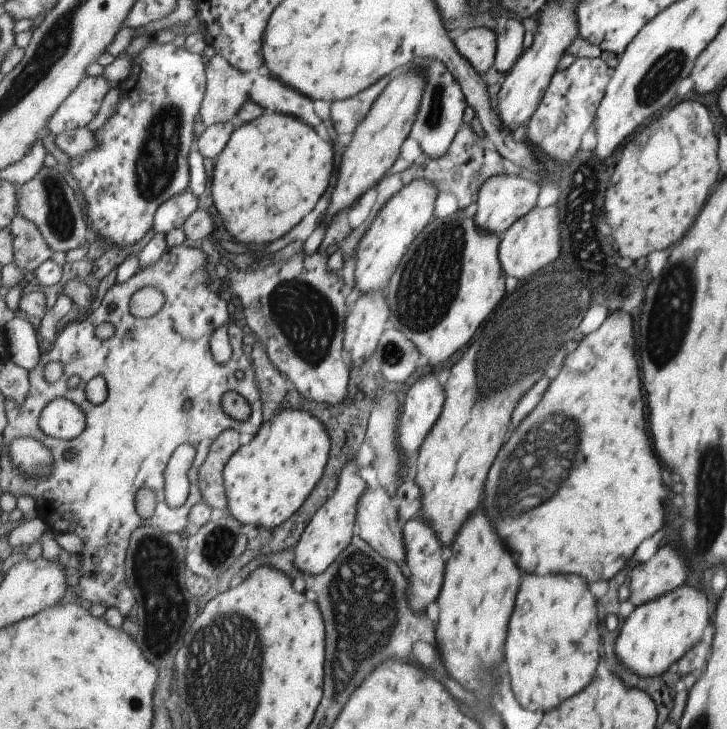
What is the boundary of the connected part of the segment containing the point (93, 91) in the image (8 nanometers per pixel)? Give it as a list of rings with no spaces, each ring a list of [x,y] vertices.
[[[103,75],[87,77],[60,106],[47,132],[58,136],[79,127],[86,127],[101,110],[101,104],[111,87]]]

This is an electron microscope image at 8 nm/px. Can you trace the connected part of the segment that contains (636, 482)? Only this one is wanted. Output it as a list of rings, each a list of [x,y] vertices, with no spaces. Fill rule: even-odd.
[[[615,312],[611,314],[605,324],[589,334],[587,338],[581,340],[579,348],[567,356],[565,368],[561,374],[551,382],[551,386],[543,395],[543,400],[539,403],[539,408],[533,410],[523,424],[513,432],[511,440],[505,444],[501,450],[497,462],[493,464],[493,470],[489,474],[489,486],[487,486],[487,500],[485,506],[489,514],[493,514],[493,522],[497,522],[497,530],[505,534],[505,542],[513,546],[513,554],[521,558],[521,568],[525,568],[529,574],[543,574],[545,570],[551,570],[551,574],[581,574],[583,578],[589,578],[591,582],[599,580],[611,580],[615,578],[627,562],[635,556],[637,548],[653,538],[659,530],[665,528],[667,524],[667,494],[669,488],[663,482],[663,464],[655,456],[653,458],[653,440],[647,430],[647,418],[645,418],[645,394],[643,394],[643,384],[641,384],[641,372],[639,372],[639,360],[637,360],[637,342],[635,342],[635,332],[633,332],[633,318],[627,312]]]

